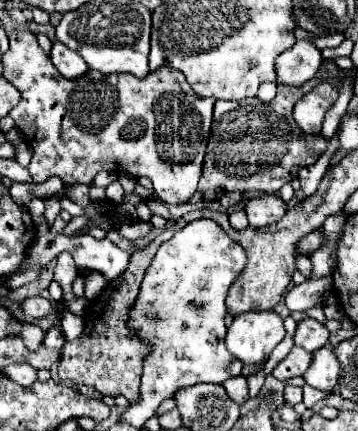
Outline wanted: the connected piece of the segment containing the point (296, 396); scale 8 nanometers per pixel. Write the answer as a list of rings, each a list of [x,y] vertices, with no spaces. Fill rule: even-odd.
[[[286,386],[286,388],[284,388],[284,400],[286,400],[286,404],[290,404],[290,406],[302,402],[302,388],[298,388],[298,386]]]

